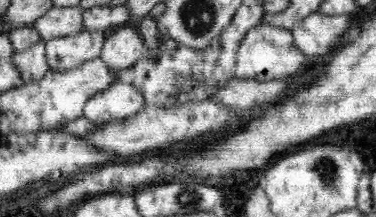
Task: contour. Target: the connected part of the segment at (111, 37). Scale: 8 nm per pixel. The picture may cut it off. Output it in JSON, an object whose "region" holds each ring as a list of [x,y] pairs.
{"region":[[[132,23],[108,33],[99,58],[110,71],[120,71],[132,67],[145,54],[145,43]]]}

